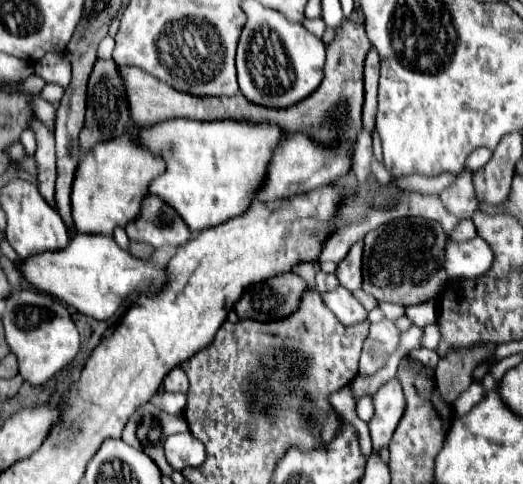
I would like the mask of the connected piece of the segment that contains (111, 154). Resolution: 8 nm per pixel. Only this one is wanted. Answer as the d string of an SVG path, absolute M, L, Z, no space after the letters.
M131 127L125 135L95 145L79 161L71 189L71 211L77 233L113 235L115 227L125 227L139 213L139 203L147 195L147 185L165 169L161 159L145 151L145 147L135 145L135 129L137 127Z

